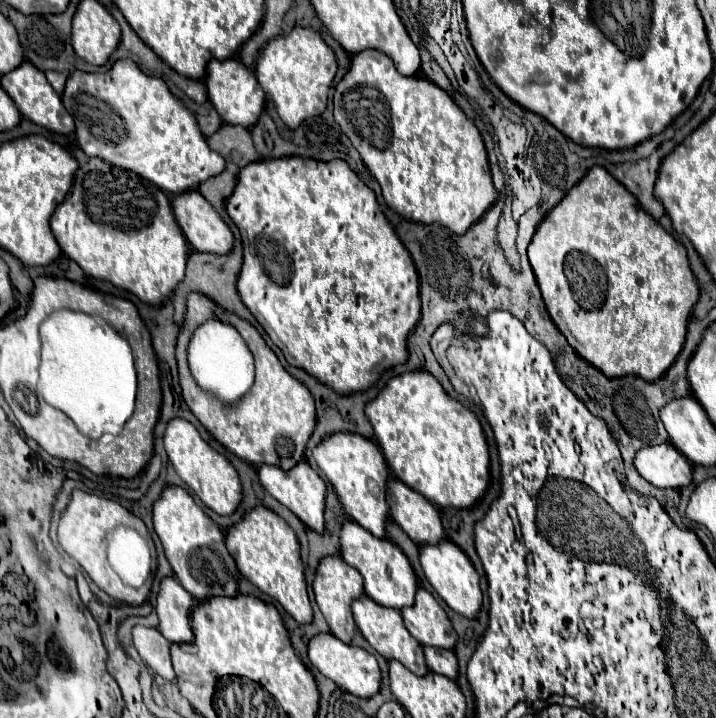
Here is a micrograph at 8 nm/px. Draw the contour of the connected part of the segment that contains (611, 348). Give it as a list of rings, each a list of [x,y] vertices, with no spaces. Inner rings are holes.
[[[590,168],[588,174],[564,196],[564,200],[550,210],[550,214],[542,220],[542,224],[538,226],[530,246],[528,246],[528,260],[532,264],[532,270],[536,274],[536,282],[540,286],[540,292],[542,292],[542,298],[548,306],[548,312],[550,312],[550,318],[554,320],[554,324],[558,326],[558,330],[566,336],[568,344],[584,358],[588,360],[594,368],[598,368],[600,372],[604,372],[606,376],[610,378],[618,378],[618,376],[626,376],[626,374],[634,374],[634,376],[640,376],[644,378],[646,382],[654,382],[654,380],[660,380],[666,370],[670,368],[670,364],[676,360],[678,352],[682,350],[682,344],[684,344],[684,338],[686,338],[686,324],[688,324],[688,318],[692,314],[692,308],[694,304],[698,302],[698,282],[694,278],[694,272],[690,268],[690,262],[688,262],[688,254],[686,254],[686,248],[674,240],[640,204],[638,200],[616,180],[612,178],[604,168]]]

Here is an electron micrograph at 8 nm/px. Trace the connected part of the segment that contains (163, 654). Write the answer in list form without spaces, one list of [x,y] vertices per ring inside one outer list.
[[[134,626],[132,636],[134,636],[134,646],[140,658],[146,662],[146,666],[154,674],[172,682],[174,670],[170,664],[170,642],[160,634],[160,630],[148,626]]]

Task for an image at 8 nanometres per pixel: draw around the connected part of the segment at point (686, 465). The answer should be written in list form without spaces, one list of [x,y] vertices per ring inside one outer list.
[[[670,442],[642,448],[634,466],[642,478],[658,488],[684,488],[692,482],[692,464]]]

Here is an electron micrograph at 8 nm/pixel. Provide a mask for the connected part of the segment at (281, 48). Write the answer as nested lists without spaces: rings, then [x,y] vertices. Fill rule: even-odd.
[[[294,28],[286,36],[268,42],[256,62],[256,78],[262,90],[274,100],[282,122],[298,128],[310,116],[320,116],[326,110],[328,90],[336,76],[336,58],[332,48],[312,28]]]

